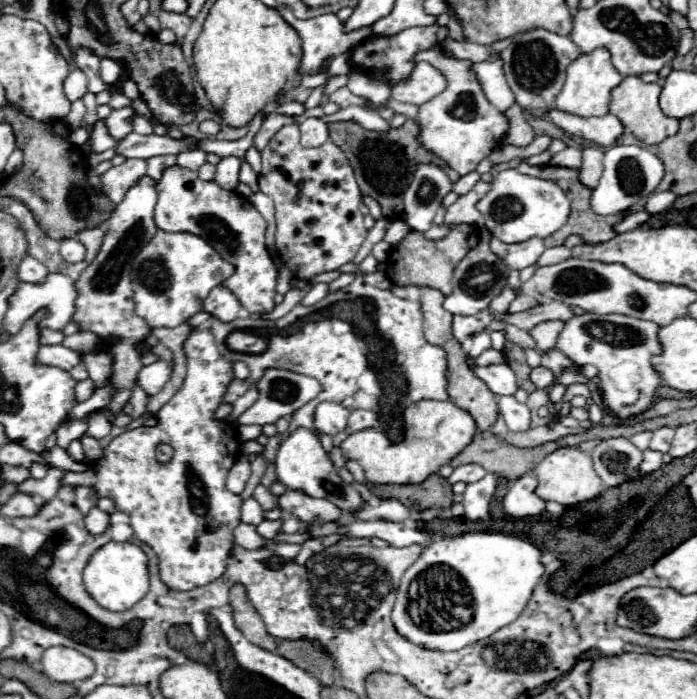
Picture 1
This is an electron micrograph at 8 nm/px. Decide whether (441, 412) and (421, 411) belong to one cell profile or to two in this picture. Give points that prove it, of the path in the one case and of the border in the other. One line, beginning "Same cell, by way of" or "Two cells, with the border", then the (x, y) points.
Same cell, by way of (431, 411)

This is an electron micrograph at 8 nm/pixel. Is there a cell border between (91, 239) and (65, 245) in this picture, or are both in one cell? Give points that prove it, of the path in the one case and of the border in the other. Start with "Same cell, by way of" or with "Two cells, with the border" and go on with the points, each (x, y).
Two cells, with the border (76, 237), (76, 240), (78, 240), (78, 242), (81, 242), (84, 245), (84, 248), (86, 249), (85, 261)

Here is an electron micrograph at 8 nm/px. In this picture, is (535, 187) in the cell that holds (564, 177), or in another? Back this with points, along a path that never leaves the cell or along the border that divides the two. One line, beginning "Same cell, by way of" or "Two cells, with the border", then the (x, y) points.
Two cells, with the border (518, 170), (522, 174), (555, 182), (571, 200), (572, 213), (566, 225), (562, 226), (555, 234), (544, 239)

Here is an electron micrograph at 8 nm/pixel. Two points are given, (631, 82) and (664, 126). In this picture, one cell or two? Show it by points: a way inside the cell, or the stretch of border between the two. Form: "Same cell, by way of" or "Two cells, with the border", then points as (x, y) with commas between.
Same cell, by way of (642, 108)

